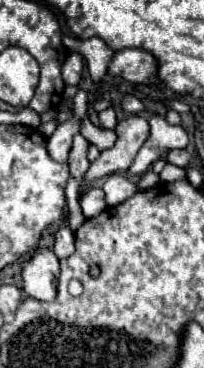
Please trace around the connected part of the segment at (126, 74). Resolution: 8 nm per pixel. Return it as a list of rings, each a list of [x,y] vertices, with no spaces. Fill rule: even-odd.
[[[141,49],[115,51],[109,63],[109,73],[119,75],[129,83],[159,83],[157,73],[153,73],[153,57]]]

